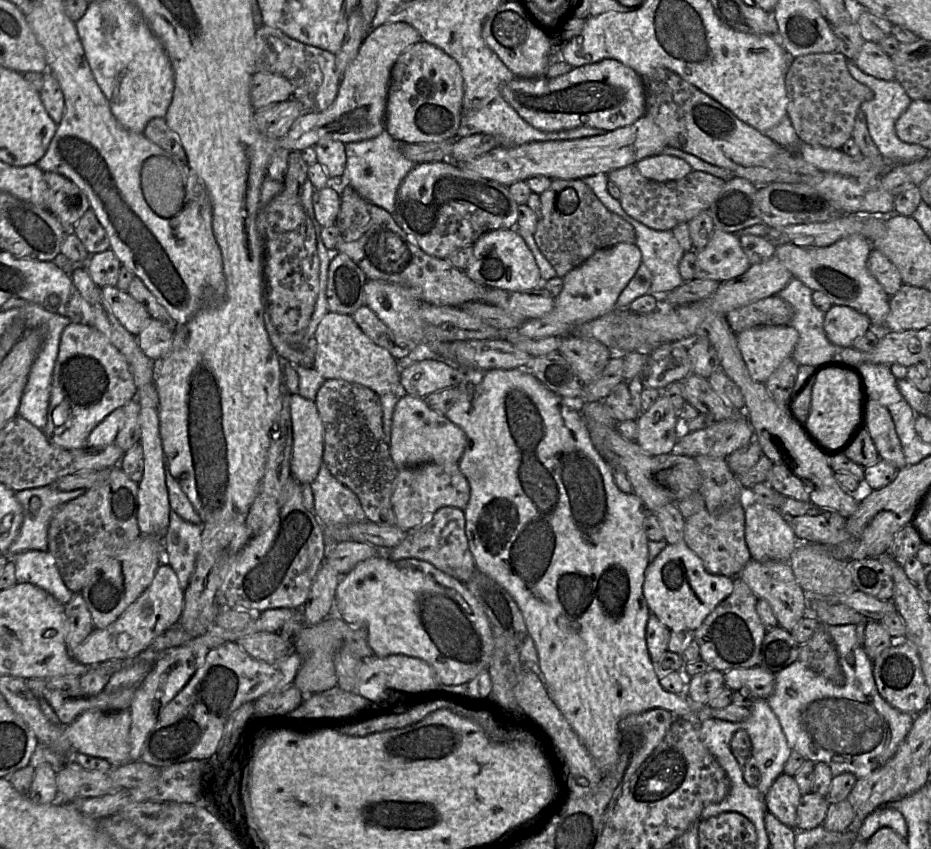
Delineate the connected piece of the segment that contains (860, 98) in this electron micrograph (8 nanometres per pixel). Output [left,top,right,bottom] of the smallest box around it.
[786,52,873,149]

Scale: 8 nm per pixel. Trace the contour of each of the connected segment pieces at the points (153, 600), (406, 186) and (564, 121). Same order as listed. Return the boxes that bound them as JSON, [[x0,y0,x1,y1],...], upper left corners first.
[[70,563,185,665],[393,160,518,259],[500,59,646,132]]

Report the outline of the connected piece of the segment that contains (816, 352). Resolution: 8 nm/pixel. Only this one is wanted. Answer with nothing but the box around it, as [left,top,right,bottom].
[777,277,839,368]

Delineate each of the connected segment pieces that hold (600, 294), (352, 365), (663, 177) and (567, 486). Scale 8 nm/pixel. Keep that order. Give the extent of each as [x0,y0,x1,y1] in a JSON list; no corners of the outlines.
[[518,243,642,339],[313,312,403,397],[635,154,693,182],[445,369,751,772]]

